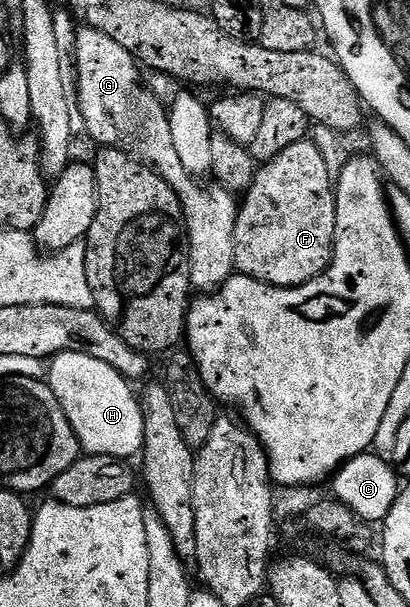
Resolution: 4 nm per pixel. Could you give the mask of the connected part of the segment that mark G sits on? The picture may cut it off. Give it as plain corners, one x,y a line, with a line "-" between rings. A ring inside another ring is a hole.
94,28
77,30
77,104
86,119
88,138
101,148
118,148
139,162
156,168
181,199
185,211
185,229
189,235
189,265
191,282
201,294
212,294
234,275
235,226
239,200
223,187
204,188
179,162
175,141
171,138
171,122
166,105
149,88
141,88
139,61
115,38
107,38

